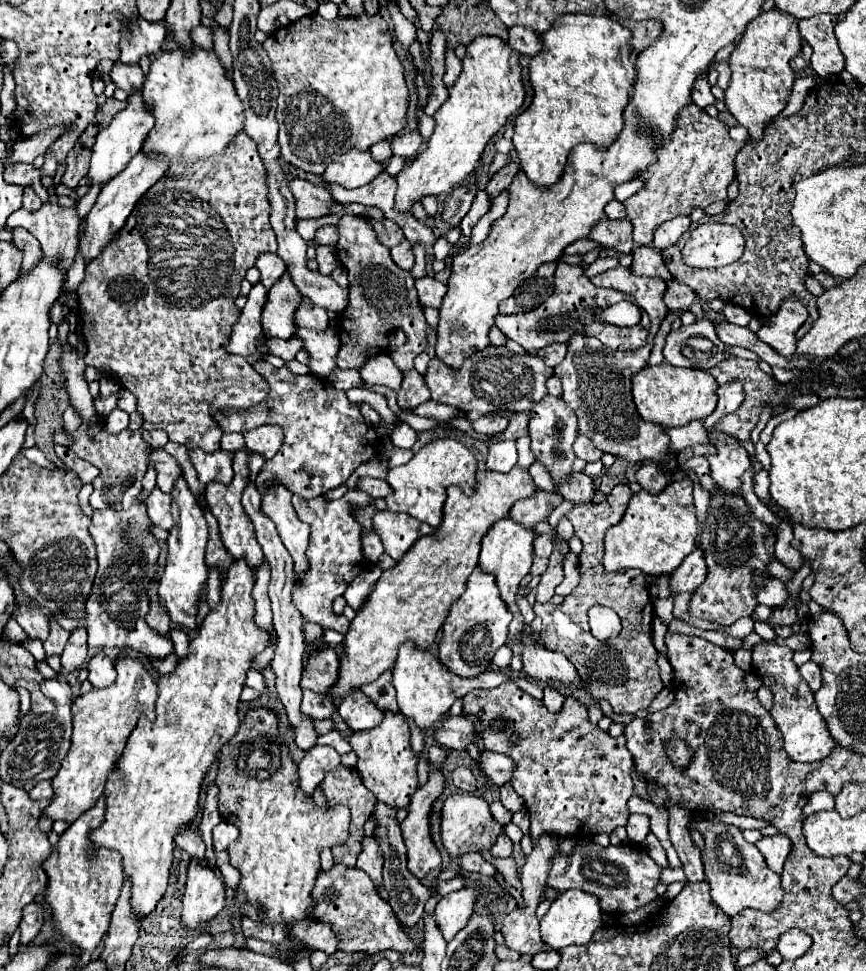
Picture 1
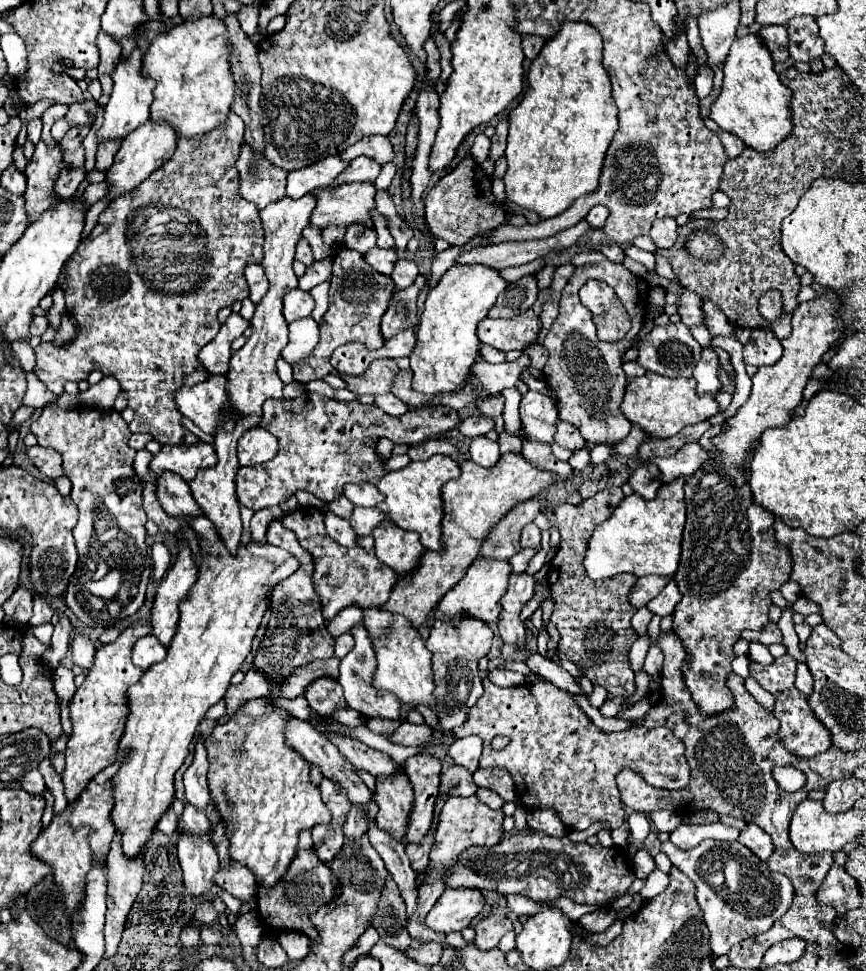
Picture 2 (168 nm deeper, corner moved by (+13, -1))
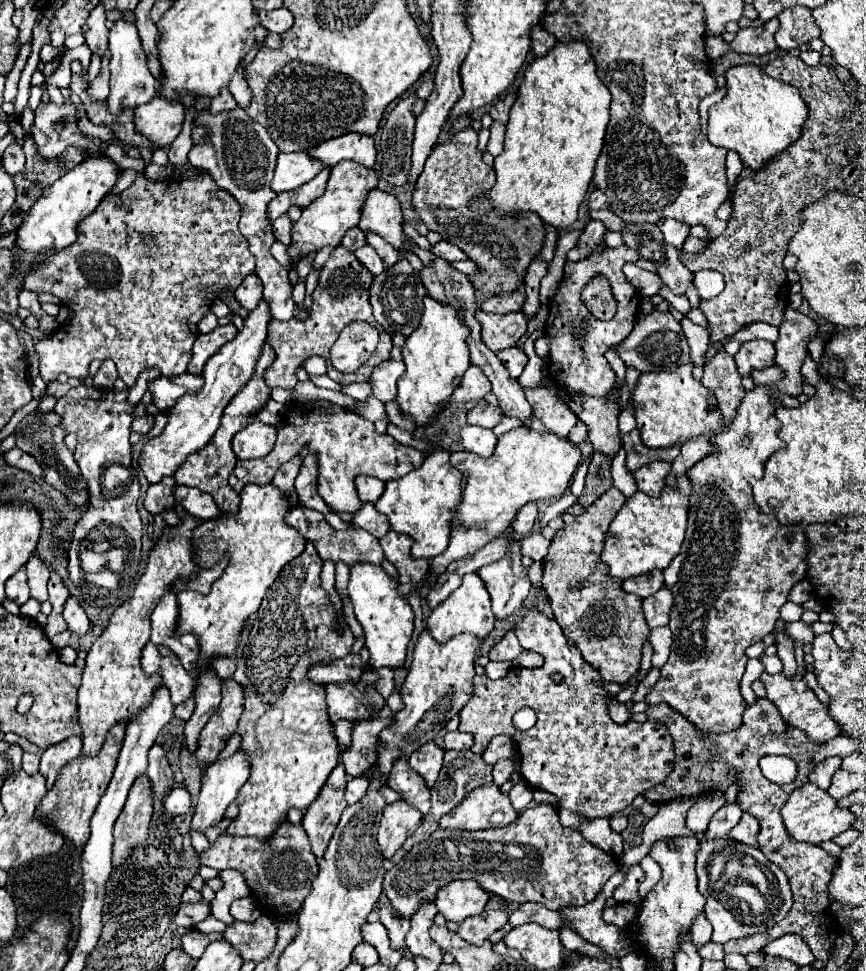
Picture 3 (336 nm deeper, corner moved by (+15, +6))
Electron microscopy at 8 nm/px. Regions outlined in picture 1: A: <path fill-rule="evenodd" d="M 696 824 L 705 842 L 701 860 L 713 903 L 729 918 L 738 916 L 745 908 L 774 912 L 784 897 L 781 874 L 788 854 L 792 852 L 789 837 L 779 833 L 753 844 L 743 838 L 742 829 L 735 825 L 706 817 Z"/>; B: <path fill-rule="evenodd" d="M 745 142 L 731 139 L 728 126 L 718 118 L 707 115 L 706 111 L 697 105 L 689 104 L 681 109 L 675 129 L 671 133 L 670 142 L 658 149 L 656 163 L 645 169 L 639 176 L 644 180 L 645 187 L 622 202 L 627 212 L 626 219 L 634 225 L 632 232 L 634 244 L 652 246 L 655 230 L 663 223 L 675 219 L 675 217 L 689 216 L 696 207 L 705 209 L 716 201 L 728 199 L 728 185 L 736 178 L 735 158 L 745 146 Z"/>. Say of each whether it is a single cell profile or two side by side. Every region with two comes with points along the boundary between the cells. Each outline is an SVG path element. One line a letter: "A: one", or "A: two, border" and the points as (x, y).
A: two, border (754, 843), (766, 864), (780, 876)
B: one

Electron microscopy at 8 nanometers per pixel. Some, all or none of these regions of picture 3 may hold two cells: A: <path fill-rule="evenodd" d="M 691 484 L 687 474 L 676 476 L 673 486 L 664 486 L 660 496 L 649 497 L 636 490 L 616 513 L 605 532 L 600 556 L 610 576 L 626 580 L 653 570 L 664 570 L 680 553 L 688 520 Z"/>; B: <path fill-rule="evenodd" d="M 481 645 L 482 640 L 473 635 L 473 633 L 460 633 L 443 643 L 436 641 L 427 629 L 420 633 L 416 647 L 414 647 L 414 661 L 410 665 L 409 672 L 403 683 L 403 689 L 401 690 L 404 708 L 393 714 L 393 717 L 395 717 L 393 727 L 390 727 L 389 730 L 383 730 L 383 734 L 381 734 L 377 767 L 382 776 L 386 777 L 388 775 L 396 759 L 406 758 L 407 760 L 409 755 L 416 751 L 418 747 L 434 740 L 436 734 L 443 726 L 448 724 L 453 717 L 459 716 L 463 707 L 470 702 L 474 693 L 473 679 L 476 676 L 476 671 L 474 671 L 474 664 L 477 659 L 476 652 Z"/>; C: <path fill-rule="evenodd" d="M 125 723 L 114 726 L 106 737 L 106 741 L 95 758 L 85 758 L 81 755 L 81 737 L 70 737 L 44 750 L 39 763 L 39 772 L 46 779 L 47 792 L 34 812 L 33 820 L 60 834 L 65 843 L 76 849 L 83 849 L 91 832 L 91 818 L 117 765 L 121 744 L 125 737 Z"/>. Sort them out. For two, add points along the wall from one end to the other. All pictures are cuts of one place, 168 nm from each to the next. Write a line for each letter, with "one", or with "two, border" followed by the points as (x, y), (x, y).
A: one
B: one
C: two, border (80, 754), (59, 772), (53, 784), (47, 790)

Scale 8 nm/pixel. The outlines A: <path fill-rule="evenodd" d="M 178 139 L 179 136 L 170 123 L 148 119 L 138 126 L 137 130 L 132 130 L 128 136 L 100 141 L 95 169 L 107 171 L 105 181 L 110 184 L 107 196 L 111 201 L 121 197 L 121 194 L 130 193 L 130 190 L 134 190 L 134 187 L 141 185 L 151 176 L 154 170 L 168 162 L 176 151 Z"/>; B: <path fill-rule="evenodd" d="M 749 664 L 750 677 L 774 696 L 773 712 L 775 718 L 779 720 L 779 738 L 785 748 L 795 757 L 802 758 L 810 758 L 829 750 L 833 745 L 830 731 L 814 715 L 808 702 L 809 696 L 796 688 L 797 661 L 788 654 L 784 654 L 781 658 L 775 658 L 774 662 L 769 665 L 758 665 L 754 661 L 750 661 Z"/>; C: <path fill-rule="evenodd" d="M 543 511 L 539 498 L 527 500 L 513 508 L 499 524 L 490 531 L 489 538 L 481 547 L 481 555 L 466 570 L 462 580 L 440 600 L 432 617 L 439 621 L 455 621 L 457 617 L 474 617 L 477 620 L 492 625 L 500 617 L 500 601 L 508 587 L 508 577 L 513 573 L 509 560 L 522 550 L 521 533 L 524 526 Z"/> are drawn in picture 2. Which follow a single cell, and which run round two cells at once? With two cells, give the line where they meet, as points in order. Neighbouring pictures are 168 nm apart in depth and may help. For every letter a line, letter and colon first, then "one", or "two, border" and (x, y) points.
A: two, border (123, 137), (119, 148), (113, 156), (113, 162), (107, 170)
B: one
C: two, border (480, 557), (494, 559), (508, 561)

